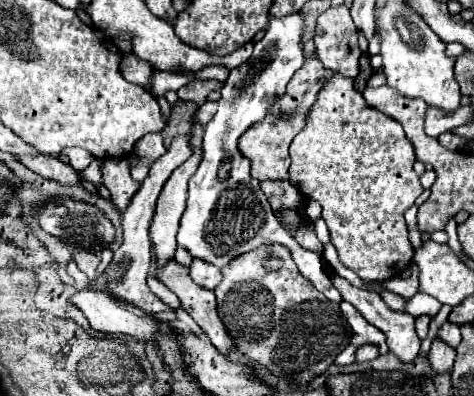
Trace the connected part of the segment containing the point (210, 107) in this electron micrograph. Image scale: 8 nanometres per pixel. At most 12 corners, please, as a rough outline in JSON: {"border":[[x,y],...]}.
{"border":[[205,101],[197,109],[197,121],[207,125],[217,111],[217,103]]}

